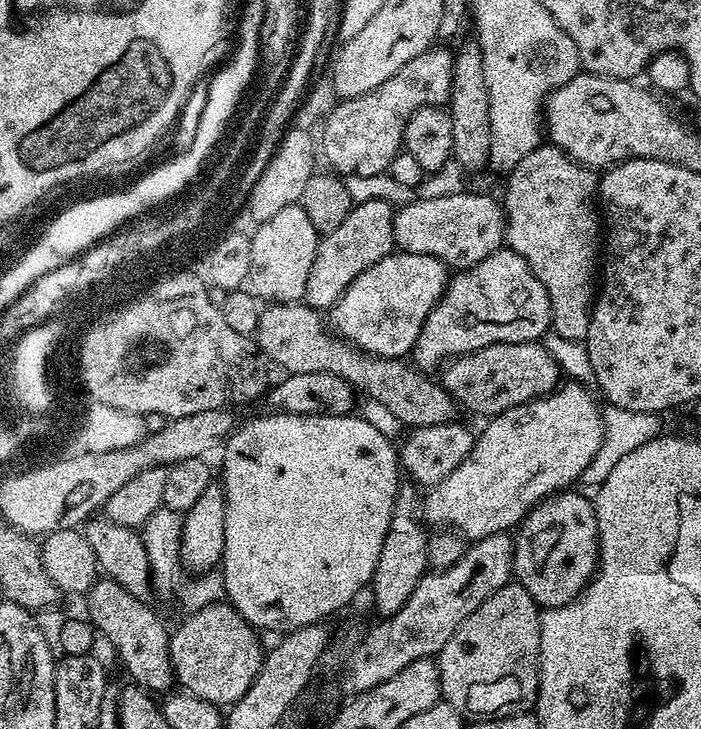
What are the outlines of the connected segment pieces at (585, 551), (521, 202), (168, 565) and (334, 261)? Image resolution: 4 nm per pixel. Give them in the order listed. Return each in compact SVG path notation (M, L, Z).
M565 490L541 500L529 510L514 532L512 550L512 570L515 579L534 598L541 609L557 608L568 604L580 595L598 567L600 559L600 535L596 529L596 510L591 499L588 500L577 490Z
M551 142L541 143L532 153L526 154L522 158L522 162L507 173L508 189L502 195L502 207L504 209L504 239L507 247L511 251L517 252L518 255L526 262L526 266L530 266L530 270L534 270L534 274L538 278L538 282L542 282L542 286L546 290L546 294L550 298L550 306L552 307L552 326L551 331L557 332L563 338L587 341L588 331L590 330L590 318L592 316L592 306L594 303L594 293L598 288L598 261L602 256L602 216L596 213L596 204L598 208L598 176L593 169L587 164L580 164L577 160L571 160L569 156L557 148Z
M161 506L153 516L148 519L142 529L142 537L146 554L149 556L149 570L152 573L151 587L154 592L164 600L173 600L176 604L184 607L185 613L197 612L199 608L205 608L217 603L224 596L224 578L219 571L213 570L203 574L190 574L180 561L180 526L182 523L181 513L172 512Z
M384 200L362 202L352 207L338 230L323 233L316 245L310 278L306 278L303 303L317 310L331 310L362 270L370 270L374 262L382 262L382 258L392 255L396 243L393 215L393 206Z

